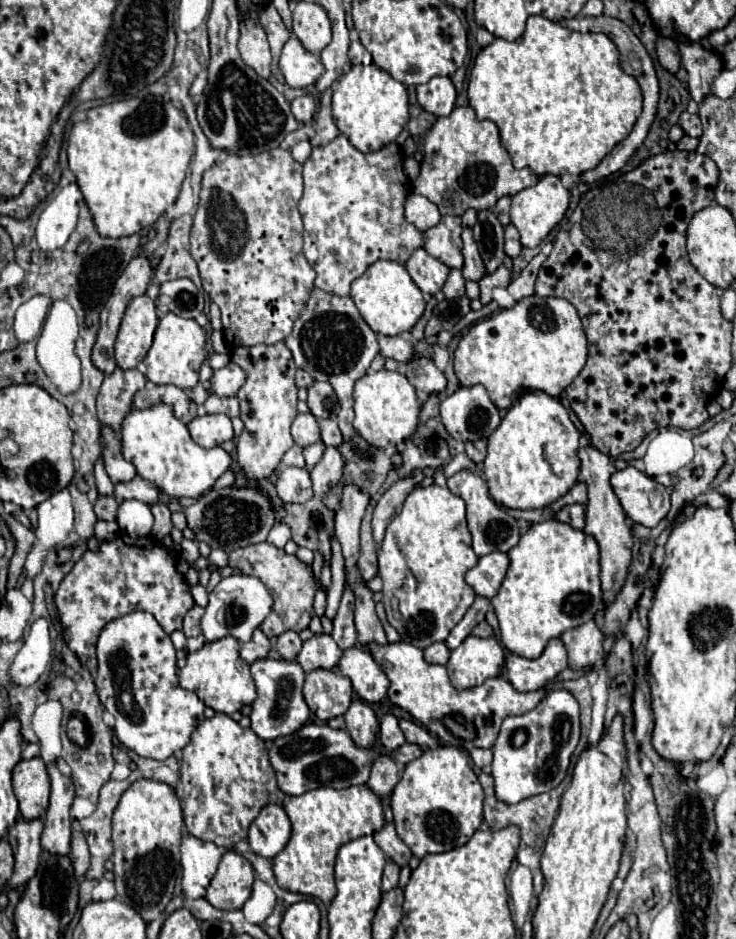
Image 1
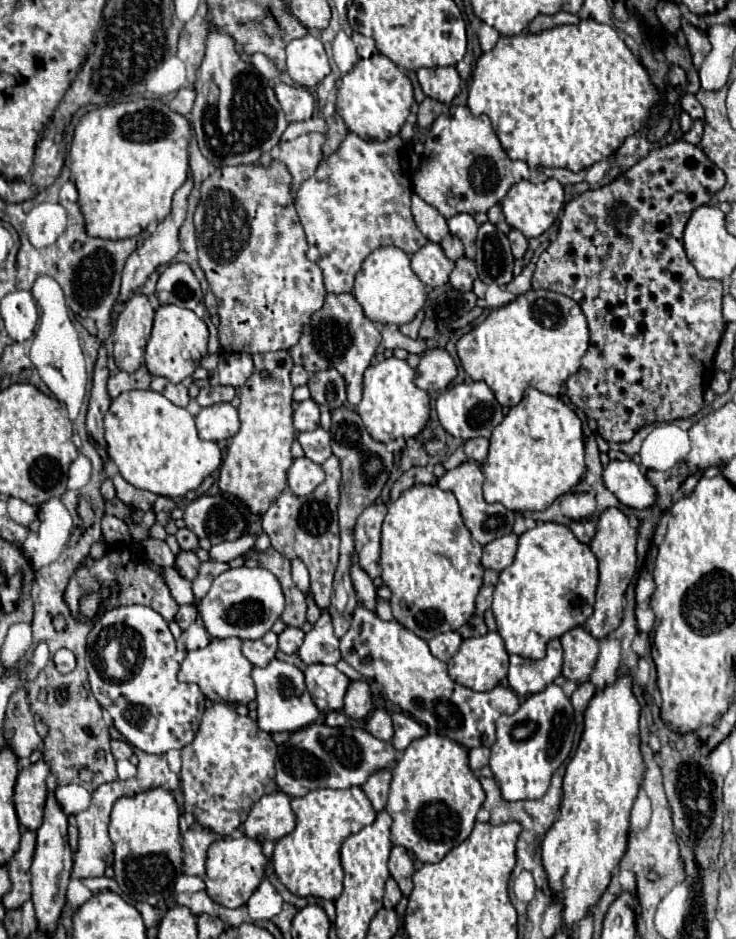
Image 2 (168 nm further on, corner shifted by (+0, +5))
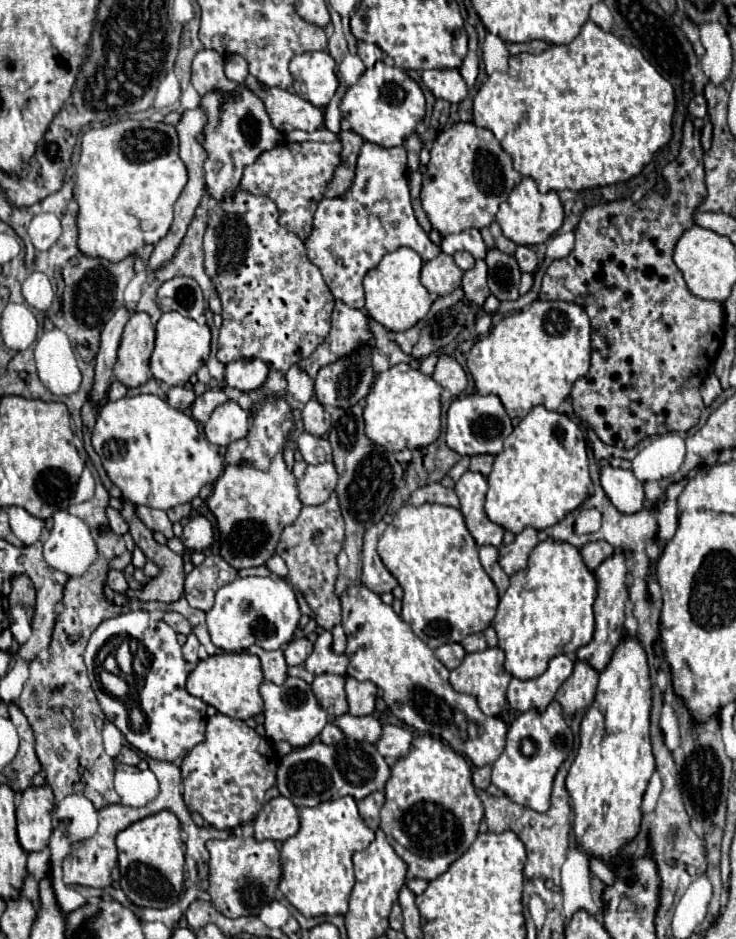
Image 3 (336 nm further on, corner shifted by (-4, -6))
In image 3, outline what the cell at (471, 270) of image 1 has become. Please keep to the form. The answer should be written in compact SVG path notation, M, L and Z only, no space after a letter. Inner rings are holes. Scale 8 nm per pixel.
M468 229L456 235L446 235L442 241L442 251L448 255L454 255L456 251L468 251L474 259L486 257L486 245L478 229Z

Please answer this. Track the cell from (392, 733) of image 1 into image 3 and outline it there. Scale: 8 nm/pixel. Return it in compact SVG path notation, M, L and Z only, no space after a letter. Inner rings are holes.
M340 715L334 719L334 725L342 727L344 735L356 741L368 741L368 743L376 743L382 735L382 725L378 719L374 719L372 715L366 717L352 717L352 715Z

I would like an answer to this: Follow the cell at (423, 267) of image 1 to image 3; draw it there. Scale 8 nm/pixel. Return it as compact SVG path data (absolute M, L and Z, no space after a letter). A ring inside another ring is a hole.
M440 253L436 259L426 261L422 267L422 285L428 289L428 293L434 295L448 295L456 287L460 287L462 271L456 267L450 255Z

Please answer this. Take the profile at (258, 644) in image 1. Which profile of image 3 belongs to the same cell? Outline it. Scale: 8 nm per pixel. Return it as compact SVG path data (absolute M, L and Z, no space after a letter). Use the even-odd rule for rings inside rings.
M252 645L248 649L252 655L260 657L260 663L262 663L262 673L264 673L264 679L266 681L272 681L276 685L282 685L284 679L288 677L286 675L286 661L284 661L284 653L282 649L276 649L276 651L264 651L262 647L258 645Z

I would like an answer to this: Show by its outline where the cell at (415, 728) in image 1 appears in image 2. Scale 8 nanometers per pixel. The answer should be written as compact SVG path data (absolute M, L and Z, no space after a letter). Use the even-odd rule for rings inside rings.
M394 712L392 714L392 722L394 722L394 736L392 736L392 744L394 750L402 752L408 748L408 744L416 738L422 738L426 734L426 730L408 714L402 712Z

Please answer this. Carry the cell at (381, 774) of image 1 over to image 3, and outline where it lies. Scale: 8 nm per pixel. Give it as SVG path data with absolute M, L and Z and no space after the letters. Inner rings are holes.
M374 791L374 795L368 795L366 799L358 801L358 811L360 811L360 817L364 819L364 823L370 827L370 829L378 829L380 827L380 809L384 805L384 791Z

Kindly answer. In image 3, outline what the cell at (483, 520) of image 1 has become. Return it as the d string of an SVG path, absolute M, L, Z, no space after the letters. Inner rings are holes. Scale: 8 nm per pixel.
M466 471L454 489L460 499L460 511L466 519L466 527L476 539L476 545L500 547L506 531L500 525L492 523L484 513L484 495L488 491L486 479L480 473Z

